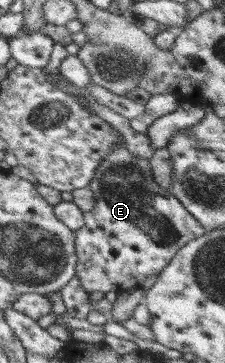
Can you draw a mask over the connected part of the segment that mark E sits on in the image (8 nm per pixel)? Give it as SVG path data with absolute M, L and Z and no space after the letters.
M118 136L118 139L118 144L112 146L114 150L110 150L102 158L87 186L95 196L92 214L85 214L84 226L74 232L75 254L78 258L76 275L88 293L135 290L149 276L158 275L187 242L207 233L181 201L169 191L173 184L174 163L168 148L163 145L150 160L144 160L127 150L122 136Z

